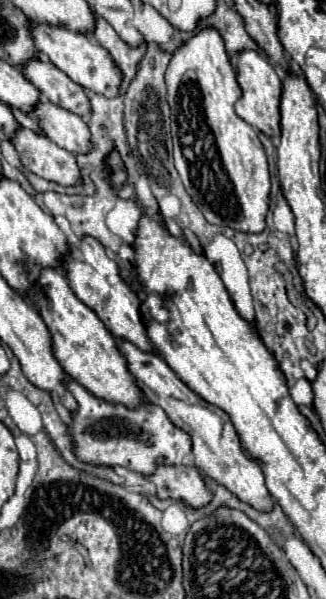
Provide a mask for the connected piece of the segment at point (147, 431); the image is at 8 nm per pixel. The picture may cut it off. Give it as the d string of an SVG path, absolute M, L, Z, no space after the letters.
M77 381L69 383L69 391L77 399L77 413L71 415L73 427L69 429L75 441L75 453L81 461L93 465L123 465L133 473L149 475L155 471L157 459L165 457L169 465L181 465L191 453L191 437L173 425L173 421L159 409L159 405L141 405L135 411L123 405L111 405L93 397Z

